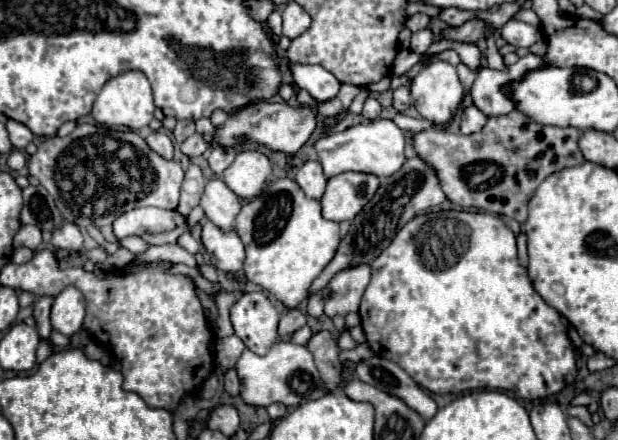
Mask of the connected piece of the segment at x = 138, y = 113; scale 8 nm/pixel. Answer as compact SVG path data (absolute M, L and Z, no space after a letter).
M125 72L111 78L103 86L103 90L99 92L93 104L91 116L95 118L95 122L103 126L127 126L131 130L139 130L153 120L153 112L155 112L155 106L153 106L153 94L151 94L147 76L143 72Z

